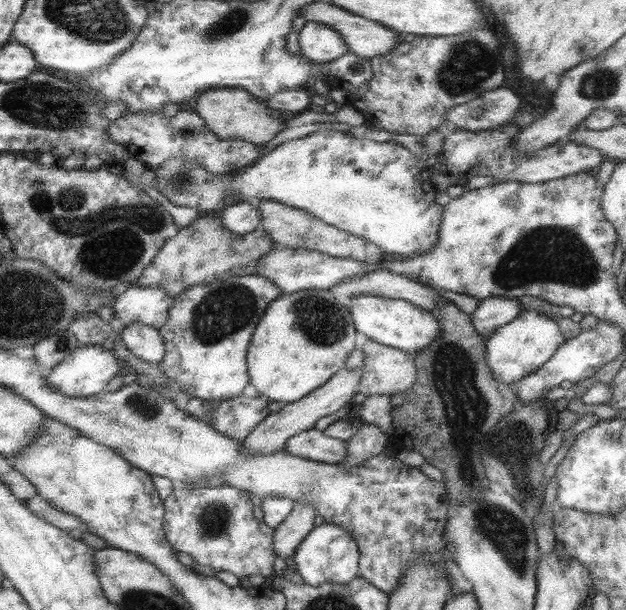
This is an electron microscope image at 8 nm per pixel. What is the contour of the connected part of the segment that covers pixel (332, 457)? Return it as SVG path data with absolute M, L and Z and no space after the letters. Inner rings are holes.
M314 427L289 437L283 451L303 460L340 464L345 458L347 441L333 439Z

